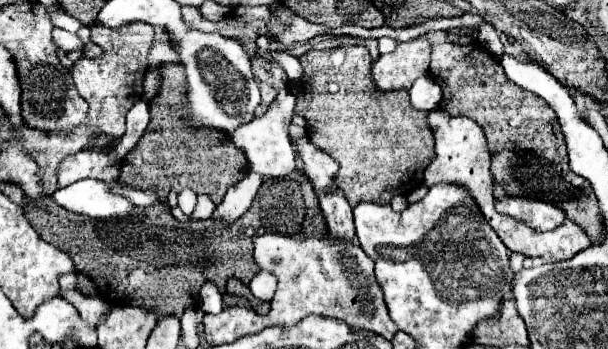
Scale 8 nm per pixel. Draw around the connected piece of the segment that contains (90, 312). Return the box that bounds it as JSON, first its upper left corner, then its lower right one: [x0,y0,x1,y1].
[59,289,108,326]

